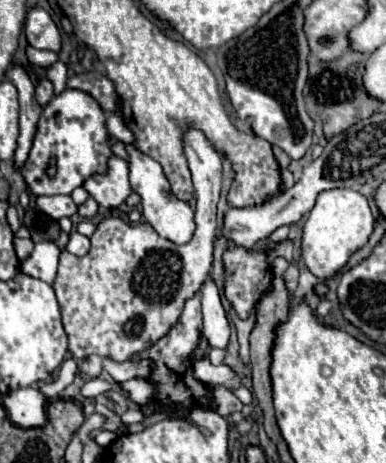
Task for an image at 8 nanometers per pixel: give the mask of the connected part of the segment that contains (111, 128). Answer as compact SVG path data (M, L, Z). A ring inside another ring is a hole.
M110 114L110 116L106 118L106 130L108 130L114 138L118 138L120 142L130 142L130 144L134 144L134 136L130 134L128 126L122 122L120 116Z

